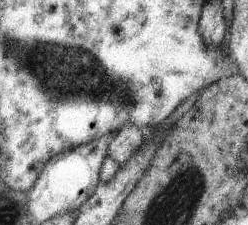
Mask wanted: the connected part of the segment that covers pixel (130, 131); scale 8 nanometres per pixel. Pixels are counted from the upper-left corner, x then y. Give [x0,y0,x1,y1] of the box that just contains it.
[108,125,147,165]

